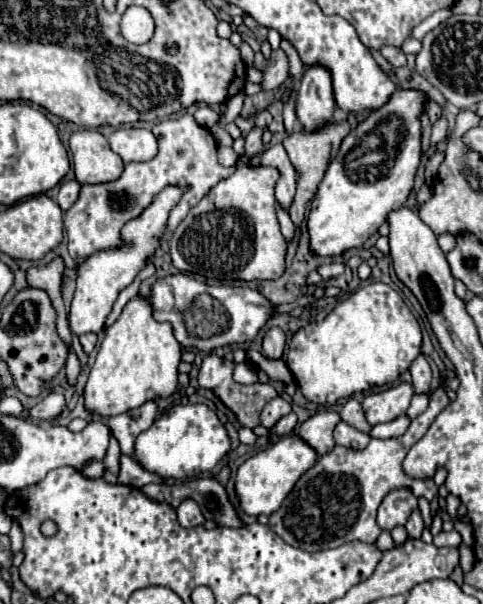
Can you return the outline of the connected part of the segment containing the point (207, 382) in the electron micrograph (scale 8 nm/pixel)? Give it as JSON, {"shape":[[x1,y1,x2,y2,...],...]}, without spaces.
{"shape":[[215,354,205,356,205,358,203,358,203,364,201,364,201,368,199,368,199,376,197,376,199,386,213,390,213,392,223,400,223,404,237,414,237,418,239,418,239,422,241,422,243,426,247,426,247,428,257,428,257,426,261,424,259,414,261,414,263,406,277,396,277,390,275,390,271,384,261,384,261,382,255,382,255,384,249,384,249,386,243,386,243,384,235,382,235,380,233,380,233,366,235,366,233,362,227,362,227,360,223,360,223,358,215,356]]}

